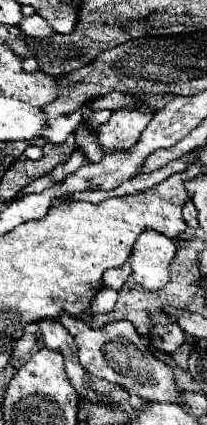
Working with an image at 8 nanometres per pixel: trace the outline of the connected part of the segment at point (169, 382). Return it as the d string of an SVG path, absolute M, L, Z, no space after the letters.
M69 313L59 315L59 323L67 327L67 331L73 335L77 347L79 347L79 361L87 373L93 377L105 379L109 383L119 385L127 393L135 393L141 397L145 403L175 403L175 405L185 405L181 401L181 389L175 383L175 373L173 367L165 359L157 359L147 345L141 343L139 333L135 331L133 323L129 321L115 321L107 323L101 329L89 327L83 319L77 319Z

